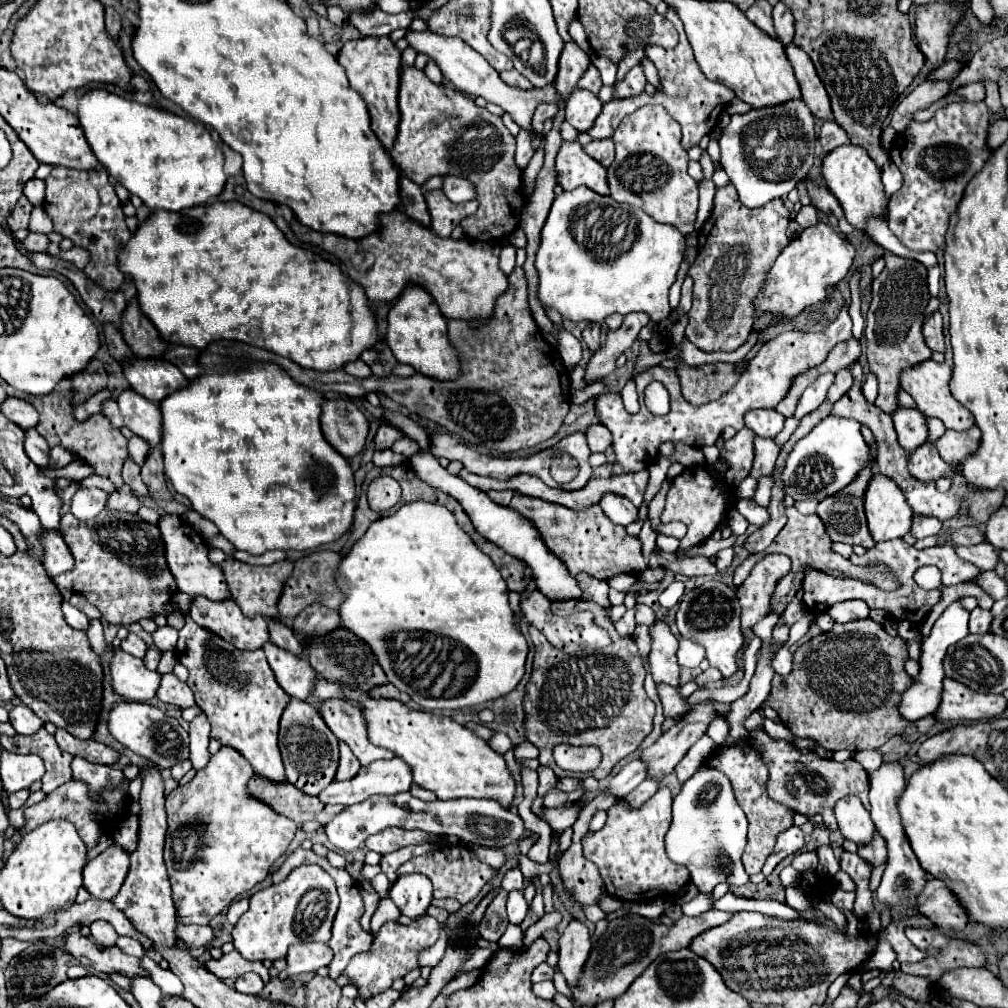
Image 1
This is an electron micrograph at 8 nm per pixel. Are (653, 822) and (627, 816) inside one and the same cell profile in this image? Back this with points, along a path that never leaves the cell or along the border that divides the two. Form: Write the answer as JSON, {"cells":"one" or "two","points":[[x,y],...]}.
{"cells":"one","points":[[641,816]]}

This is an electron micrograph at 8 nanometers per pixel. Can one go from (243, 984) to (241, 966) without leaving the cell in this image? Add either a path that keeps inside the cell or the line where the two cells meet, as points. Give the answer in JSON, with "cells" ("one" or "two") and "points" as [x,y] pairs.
{"cells":"two","points":[[236,978],[245,973],[255,972],[259,974],[259,977],[266,984]]}

